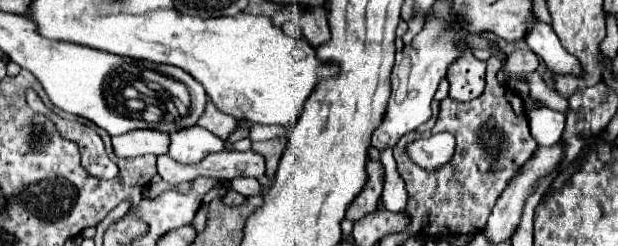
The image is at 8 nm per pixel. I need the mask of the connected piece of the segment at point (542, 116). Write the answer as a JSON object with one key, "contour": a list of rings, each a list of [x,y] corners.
{"contour":[[[550,107],[534,109],[528,113],[530,133],[538,145],[558,143],[562,137],[562,131],[564,131],[564,123],[566,123],[566,115],[560,111],[554,111]]]}

